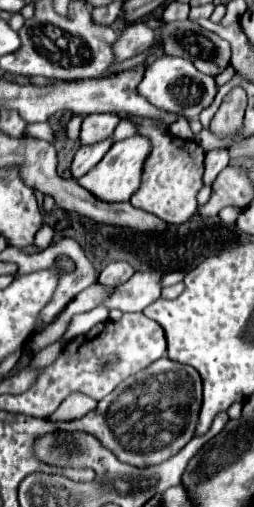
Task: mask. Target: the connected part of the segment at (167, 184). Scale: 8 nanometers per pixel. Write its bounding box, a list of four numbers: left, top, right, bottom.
[118,114,204,224]

